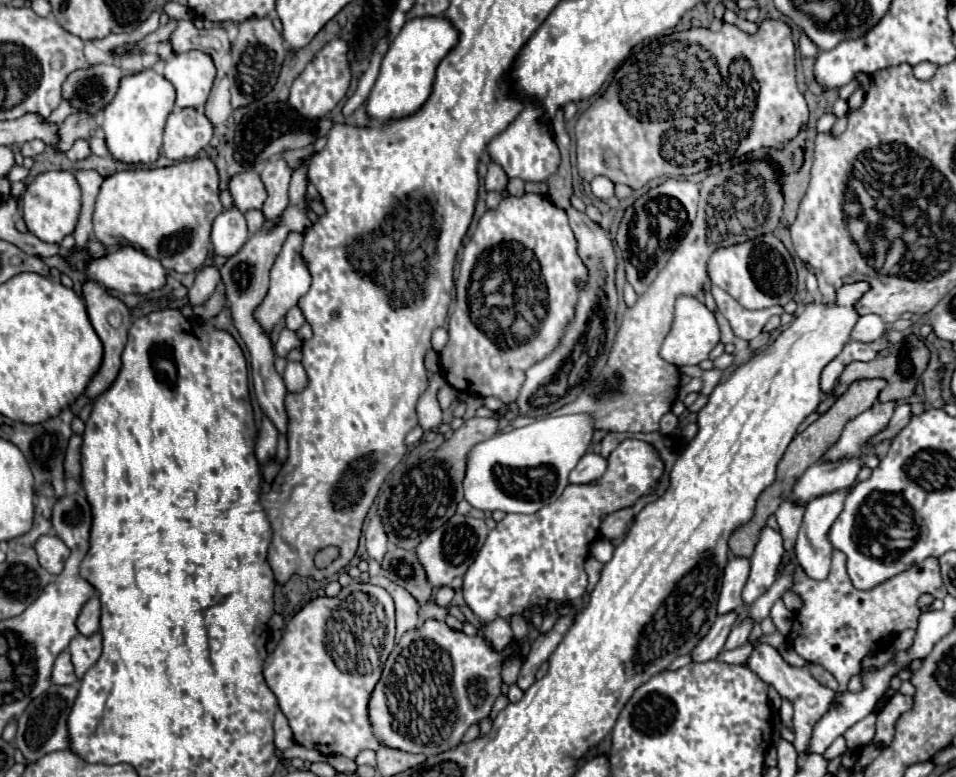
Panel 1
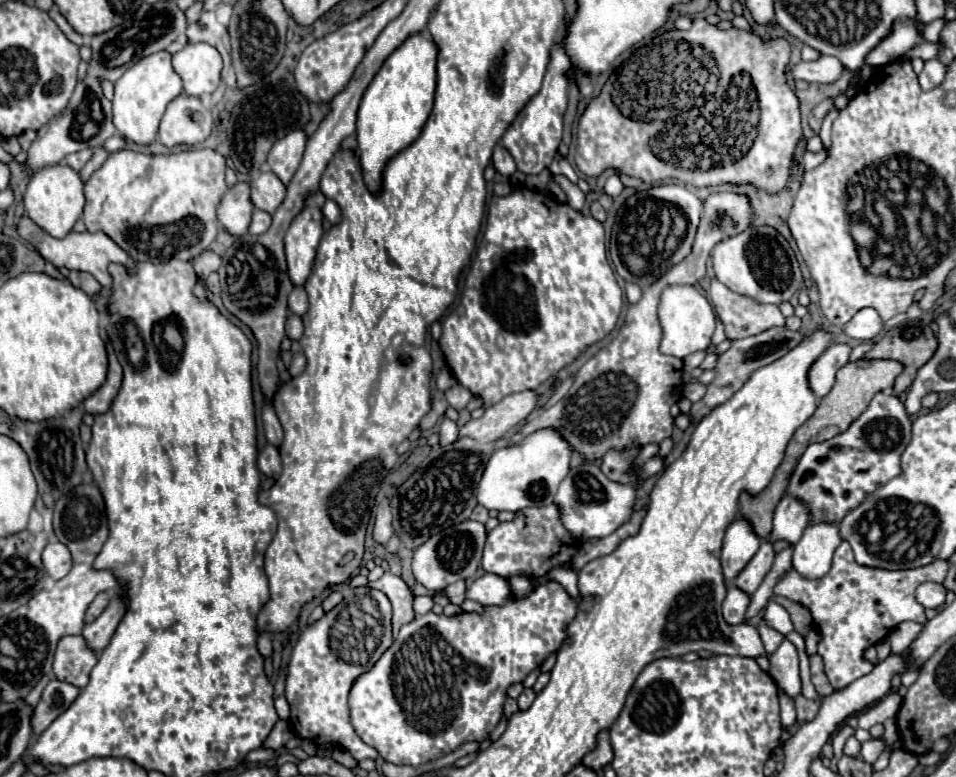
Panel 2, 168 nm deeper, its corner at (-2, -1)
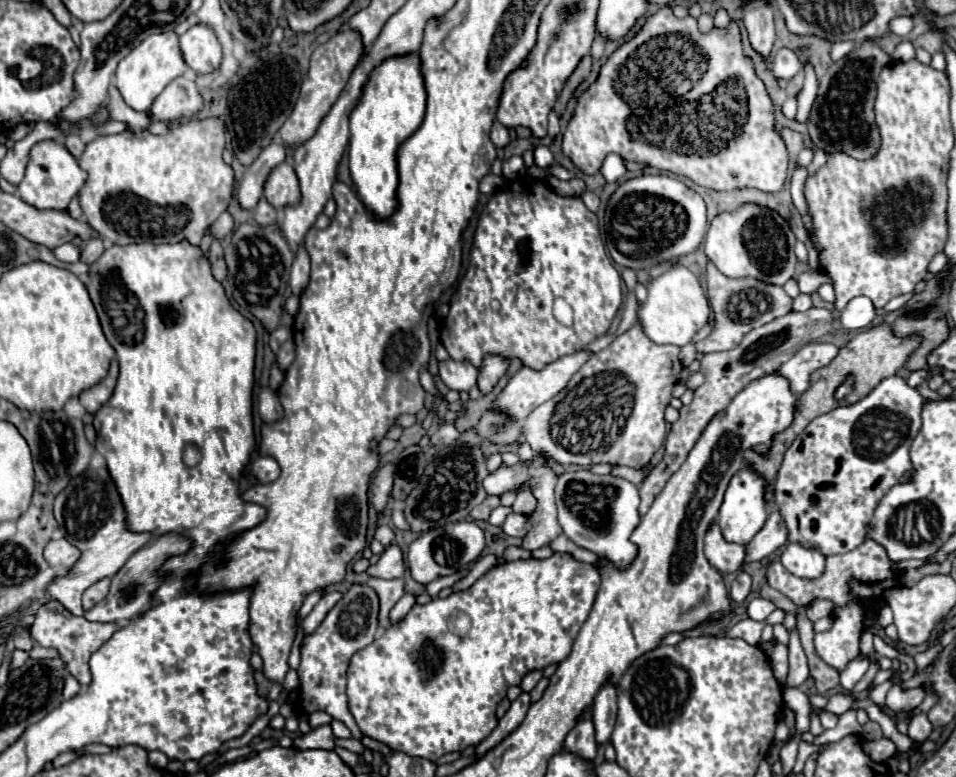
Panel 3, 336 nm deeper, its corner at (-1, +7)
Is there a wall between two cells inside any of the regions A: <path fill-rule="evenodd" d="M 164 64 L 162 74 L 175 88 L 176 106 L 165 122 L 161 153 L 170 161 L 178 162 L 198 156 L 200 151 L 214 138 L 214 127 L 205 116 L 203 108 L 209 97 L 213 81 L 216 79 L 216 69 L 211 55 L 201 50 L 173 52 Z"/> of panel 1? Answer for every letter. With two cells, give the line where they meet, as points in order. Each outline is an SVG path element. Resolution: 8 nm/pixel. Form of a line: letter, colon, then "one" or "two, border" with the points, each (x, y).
A: two, border (175, 106), (193, 106), (202, 110)

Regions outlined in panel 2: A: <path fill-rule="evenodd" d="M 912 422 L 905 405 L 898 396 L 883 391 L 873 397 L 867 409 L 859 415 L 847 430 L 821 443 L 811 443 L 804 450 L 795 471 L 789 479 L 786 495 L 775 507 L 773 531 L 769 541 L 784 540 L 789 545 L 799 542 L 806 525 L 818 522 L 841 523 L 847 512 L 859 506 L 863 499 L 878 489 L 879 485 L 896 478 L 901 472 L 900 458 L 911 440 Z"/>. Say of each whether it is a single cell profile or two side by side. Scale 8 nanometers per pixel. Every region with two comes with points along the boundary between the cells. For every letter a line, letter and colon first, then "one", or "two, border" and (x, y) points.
A: two, border (786, 495), (799, 497), (807, 504), (810, 510), (810, 522)

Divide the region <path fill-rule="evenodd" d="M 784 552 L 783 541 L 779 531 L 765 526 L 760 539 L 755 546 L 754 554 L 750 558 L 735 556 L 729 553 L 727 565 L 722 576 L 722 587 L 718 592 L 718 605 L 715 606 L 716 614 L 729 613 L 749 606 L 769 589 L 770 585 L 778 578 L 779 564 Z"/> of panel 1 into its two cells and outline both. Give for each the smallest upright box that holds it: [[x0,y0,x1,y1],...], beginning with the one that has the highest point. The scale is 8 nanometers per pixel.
[[742,526,783,606],[716,553,750,614]]

